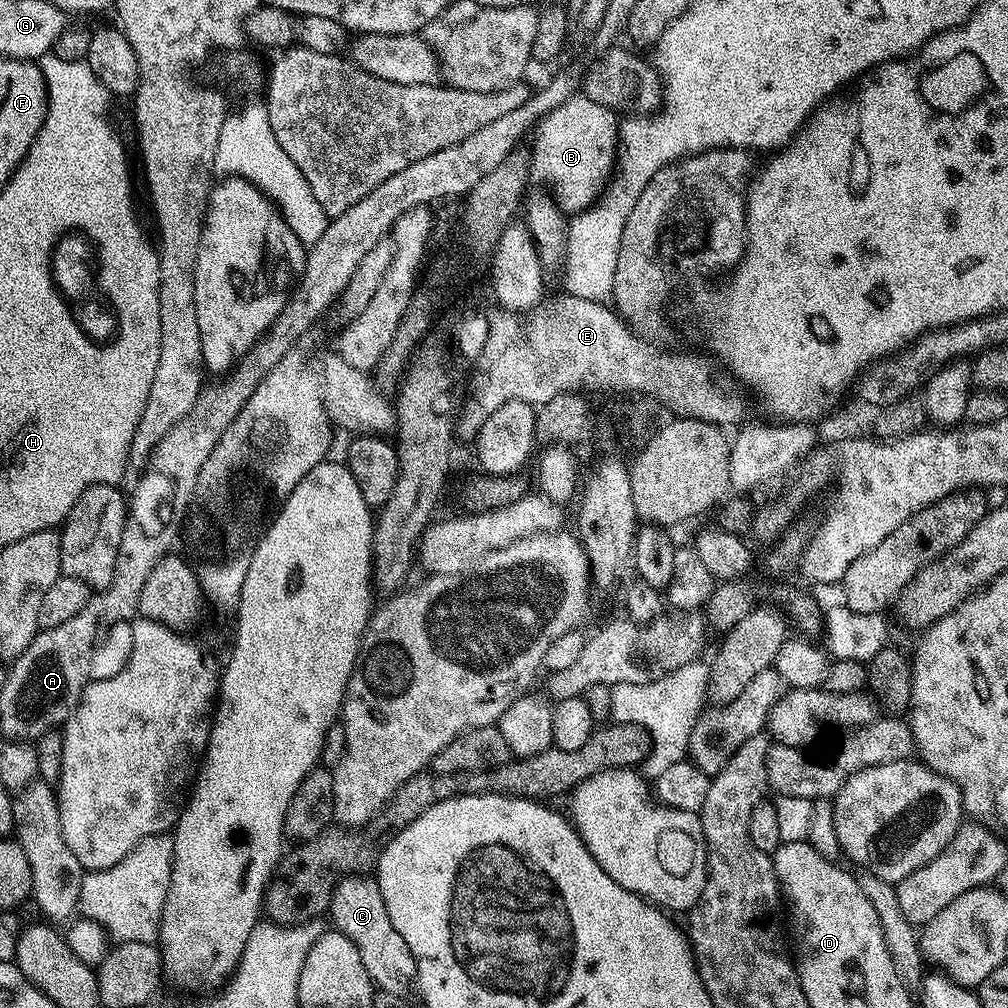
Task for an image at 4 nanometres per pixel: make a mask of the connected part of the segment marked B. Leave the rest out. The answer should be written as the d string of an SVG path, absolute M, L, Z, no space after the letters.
M577 94L546 114L534 128L530 151L532 154L532 171L535 179L545 180L552 184L554 199L565 213L584 212L596 203L600 193L604 191L616 162L616 142L618 139L618 116L611 108L598 106L589 96Z

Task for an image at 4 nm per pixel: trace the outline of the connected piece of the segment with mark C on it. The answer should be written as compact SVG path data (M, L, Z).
M357 874L355 876L345 876L336 884L336 889L332 892L332 901L328 907L328 912L334 923L335 931L341 932L354 946L358 946L358 954L362 958L362 966L366 966L366 974L370 974L373 985L381 992L390 994L405 995L413 983L416 974L416 959L414 954L410 954L410 946L406 946L406 938L394 930L394 922L390 922L390 914L386 911L386 902L382 902L382 890L378 886L375 878L368 874Z

